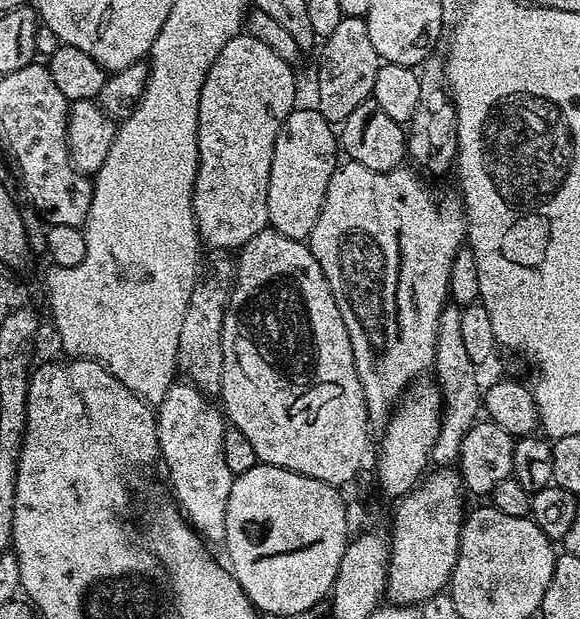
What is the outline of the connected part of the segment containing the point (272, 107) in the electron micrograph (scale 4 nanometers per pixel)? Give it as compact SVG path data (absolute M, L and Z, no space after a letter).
M239 34L233 36L216 54L216 62L208 70L204 78L204 86L200 90L200 106L198 107L198 169L196 170L196 180L194 182L194 193L192 194L192 206L194 207L194 218L198 227L198 239L203 245L210 248L234 248L241 249L243 244L249 242L253 236L267 231L270 219L268 218L268 182L272 174L272 154L276 146L278 131L282 129L282 124L290 116L296 107L294 101L294 71L295 69L276 50L270 46L264 46L260 38L252 38L249 34Z

